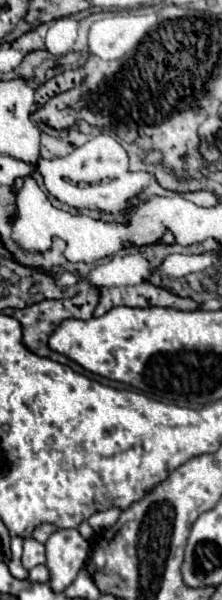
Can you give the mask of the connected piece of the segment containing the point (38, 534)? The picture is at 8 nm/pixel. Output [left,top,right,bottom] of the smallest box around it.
[32,524,56,544]

